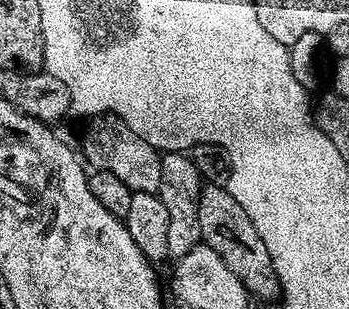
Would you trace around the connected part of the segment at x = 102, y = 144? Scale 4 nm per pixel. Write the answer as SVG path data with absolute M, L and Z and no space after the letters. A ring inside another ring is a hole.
M104 114L88 124L91 125L83 136L82 155L92 169L117 174L117 178L121 178L121 182L125 182L125 186L129 186L132 192L158 193L163 161L159 149L154 148L140 132L134 132L117 116Z

